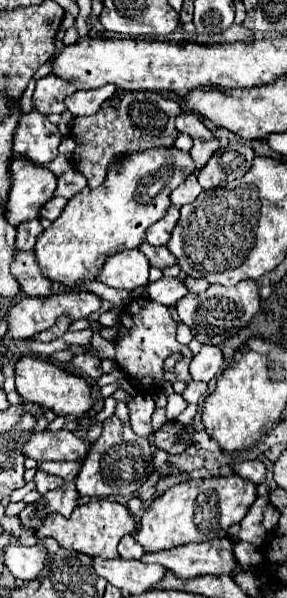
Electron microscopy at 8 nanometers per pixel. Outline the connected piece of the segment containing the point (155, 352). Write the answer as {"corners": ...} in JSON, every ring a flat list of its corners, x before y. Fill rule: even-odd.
{"corners":[[146,297,132,299,130,303,132,305,129,311,127,311,126,306,123,313,122,311,120,313,120,333,118,333,118,339,116,339,116,363,118,363,118,367,126,371,126,375,138,385,138,389,142,393,154,391,164,381,172,381,172,383,184,381,184,383,188,383,190,381,188,365,190,365,192,353,190,353,188,347,184,347,176,341,176,327,178,325,176,325,176,321,172,321,168,307,164,307,164,305,160,305,152,299,146,299],[174,353,180,353,182,359,174,365,172,371,164,373,162,365]]}

